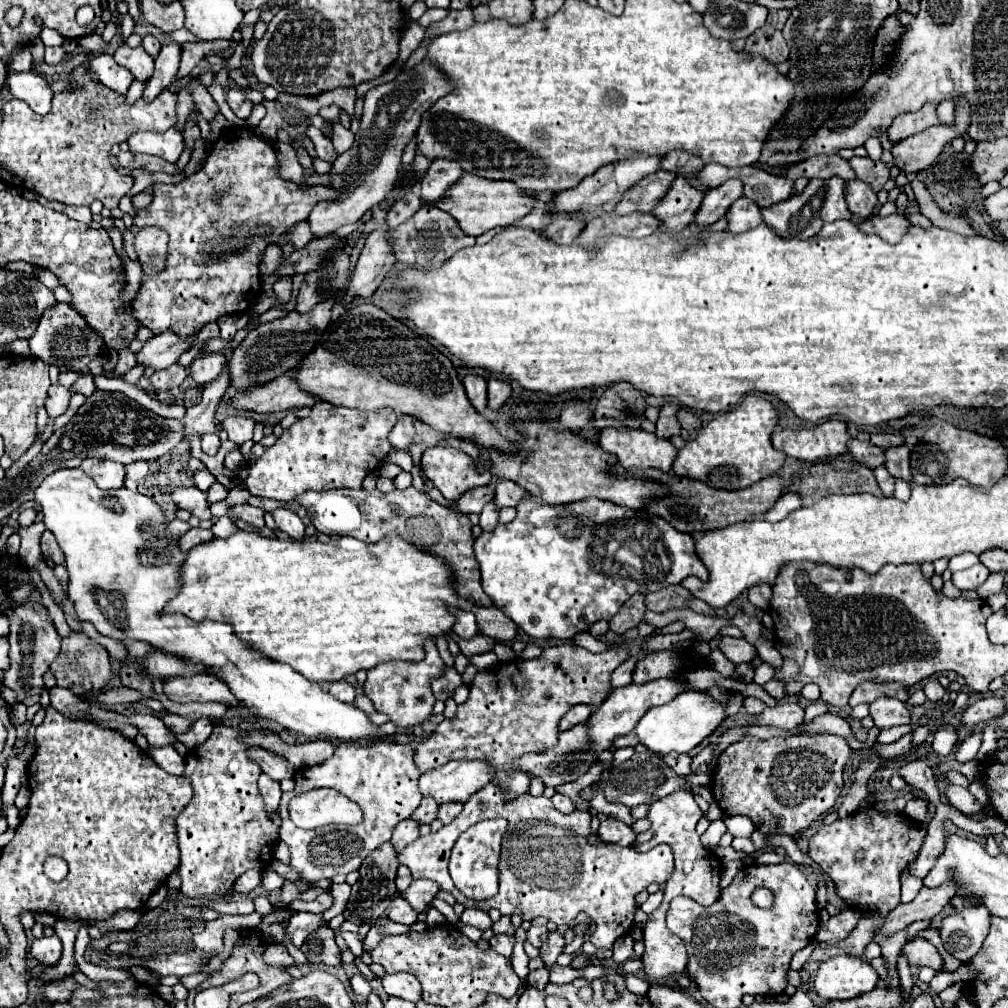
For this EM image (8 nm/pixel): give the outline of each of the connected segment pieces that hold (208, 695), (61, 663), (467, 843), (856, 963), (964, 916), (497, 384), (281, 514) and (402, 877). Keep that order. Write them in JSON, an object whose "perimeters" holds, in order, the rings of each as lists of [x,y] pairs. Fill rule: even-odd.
{"perimeters":[[[[198,673],[192,677],[176,677],[164,681],[164,695],[170,701],[218,701],[224,705],[238,705],[238,699],[214,675]]],[[[74,631],[70,633],[70,637],[62,639],[62,651],[56,657],[56,661],[50,665],[50,671],[54,673],[58,687],[72,689],[72,693],[76,693],[76,695],[84,695],[84,693],[104,689],[110,675],[112,675],[108,651],[100,643],[92,641],[86,633],[74,633]]],[[[488,819],[480,821],[474,827],[470,827],[466,833],[462,833],[452,849],[450,857],[450,875],[454,879],[454,885],[470,899],[488,899],[498,893],[498,857],[500,857],[500,843],[502,835],[506,831],[504,819]],[[492,829],[498,829],[496,835],[492,835]]],[[[838,955],[824,961],[816,973],[816,993],[826,1001],[854,999],[872,991],[878,983],[874,967],[850,955]]],[[[984,905],[966,907],[960,913],[954,913],[942,921],[940,935],[944,949],[966,963],[976,955],[988,935],[992,915],[986,911]]],[[[490,379],[488,381],[488,407],[492,411],[498,411],[506,403],[510,393],[512,393],[512,389],[510,389],[508,381],[504,381],[504,379]]],[[[276,509],[274,513],[274,519],[276,519],[276,527],[280,531],[284,531],[290,539],[302,539],[304,537],[304,523],[300,521],[300,517],[290,511],[290,509]]],[[[400,865],[398,877],[396,877],[396,887],[398,887],[398,891],[406,891],[406,889],[410,887],[410,883],[412,883],[412,873],[408,871],[408,867]]]]}

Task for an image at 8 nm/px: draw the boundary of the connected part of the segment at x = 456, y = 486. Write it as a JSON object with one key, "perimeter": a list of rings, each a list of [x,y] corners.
{"perimeter":[[[432,447],[422,455],[420,469],[426,479],[450,501],[460,499],[472,487],[482,487],[492,481],[492,475],[478,471],[476,461],[456,447]]]}

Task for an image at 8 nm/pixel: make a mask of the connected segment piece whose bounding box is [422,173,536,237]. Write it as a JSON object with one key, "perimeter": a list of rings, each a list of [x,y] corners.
{"perimeter":[[[464,173],[460,183],[454,183],[452,187],[448,187],[448,195],[444,195],[444,203],[422,203],[422,205],[440,207],[442,211],[450,213],[458,221],[464,233],[478,237],[490,229],[500,231],[502,227],[522,219],[532,211],[534,203],[536,199],[524,195],[512,181],[492,181],[492,179]]]}

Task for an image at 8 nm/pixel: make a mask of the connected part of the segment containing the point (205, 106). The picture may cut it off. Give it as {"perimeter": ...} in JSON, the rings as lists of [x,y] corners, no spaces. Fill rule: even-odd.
{"perimeter":[[[194,85],[192,87],[192,97],[194,97],[194,103],[196,103],[198,111],[202,113],[202,117],[210,123],[220,109],[218,109],[216,101],[212,99],[212,95],[208,93],[208,89],[204,85]]]}

